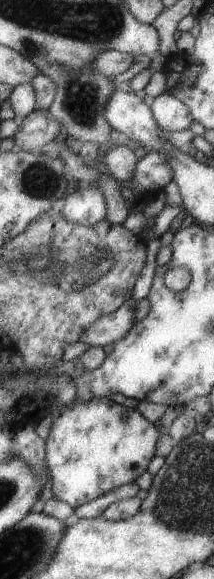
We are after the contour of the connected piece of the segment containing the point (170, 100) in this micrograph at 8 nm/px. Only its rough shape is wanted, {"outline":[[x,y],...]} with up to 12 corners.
{"outline":[[167,91],[149,105],[165,132],[189,129],[191,110]]}

